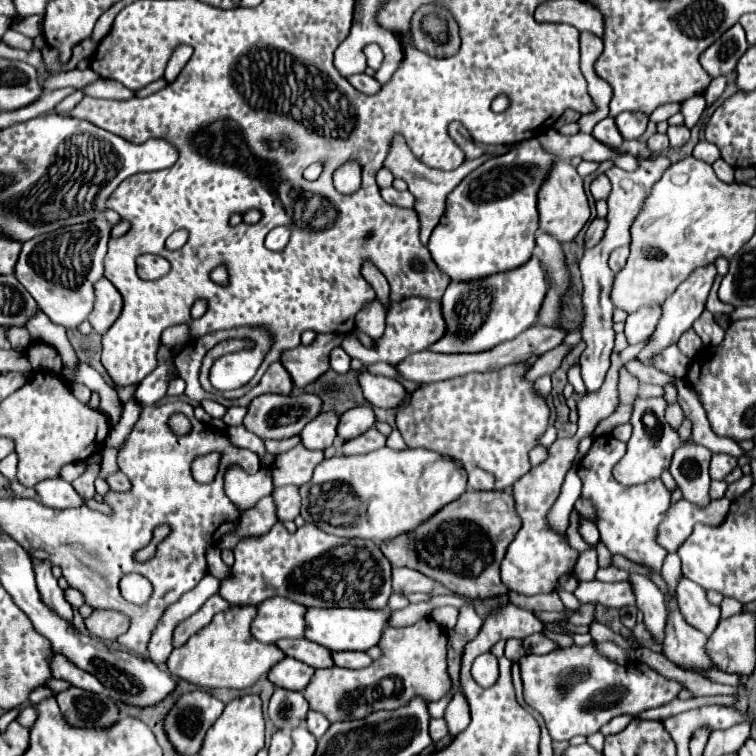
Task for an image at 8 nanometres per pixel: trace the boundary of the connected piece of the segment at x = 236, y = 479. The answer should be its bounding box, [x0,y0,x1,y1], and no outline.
[225,466,273,512]

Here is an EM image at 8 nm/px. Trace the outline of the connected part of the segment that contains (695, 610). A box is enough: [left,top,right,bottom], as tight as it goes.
[677,576,719,636]

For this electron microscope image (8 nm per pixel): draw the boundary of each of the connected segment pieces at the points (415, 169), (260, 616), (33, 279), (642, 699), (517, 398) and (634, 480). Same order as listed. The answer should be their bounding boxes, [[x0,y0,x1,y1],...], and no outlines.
[[385,136,493,244],[253,596,305,644],[15,216,111,328],[519,644,685,742],[397,362,549,490],[613,398,681,484]]

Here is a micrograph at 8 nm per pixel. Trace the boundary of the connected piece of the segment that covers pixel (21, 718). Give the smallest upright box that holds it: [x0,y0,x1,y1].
[17,707,38,728]

